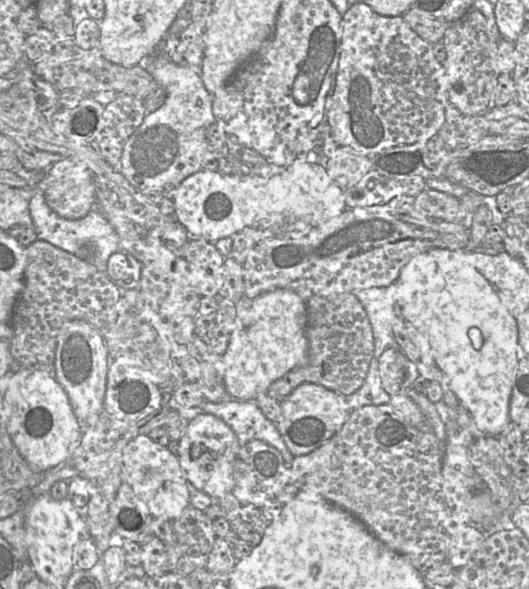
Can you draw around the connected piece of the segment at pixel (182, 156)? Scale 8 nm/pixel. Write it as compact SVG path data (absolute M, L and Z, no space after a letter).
M162 51L147 57L142 65L166 91L164 103L155 111L146 113L141 125L125 141L120 159L120 173L140 193L162 192L166 185L179 185L186 177L202 169L204 154L210 150L206 139L207 128L215 122L212 112L212 94L205 88L200 77L200 68L192 68L184 63L176 64Z

